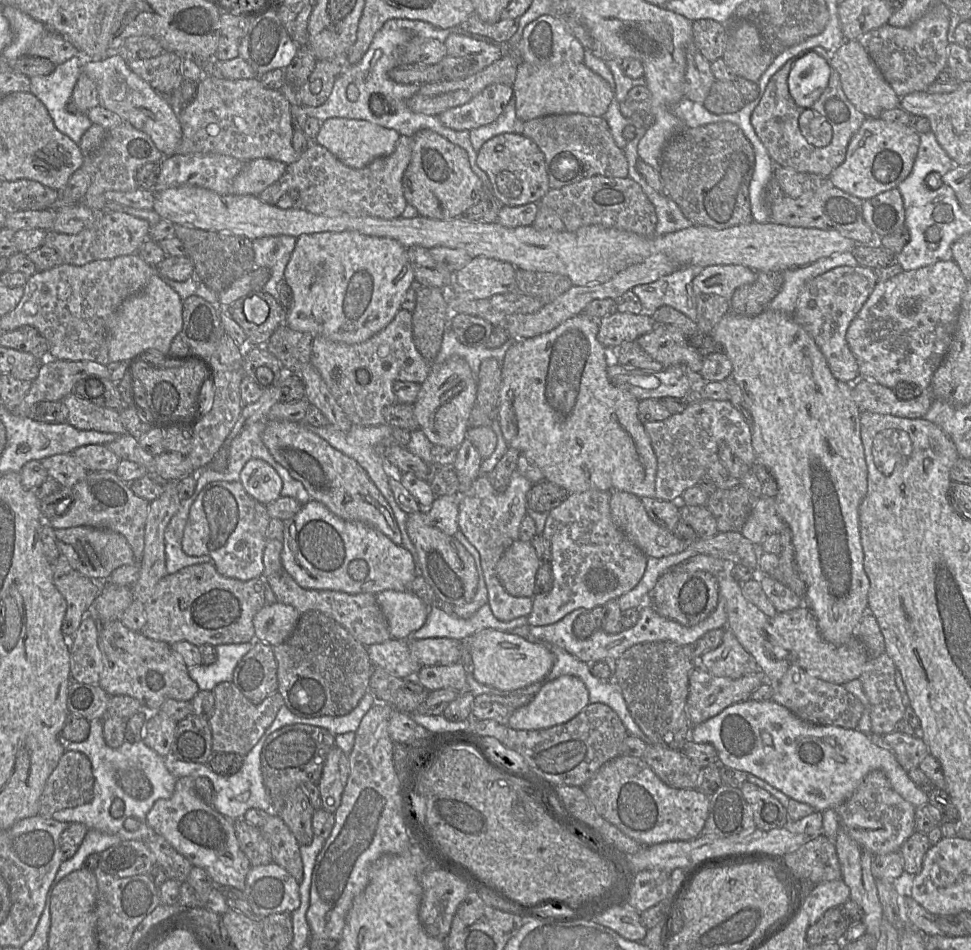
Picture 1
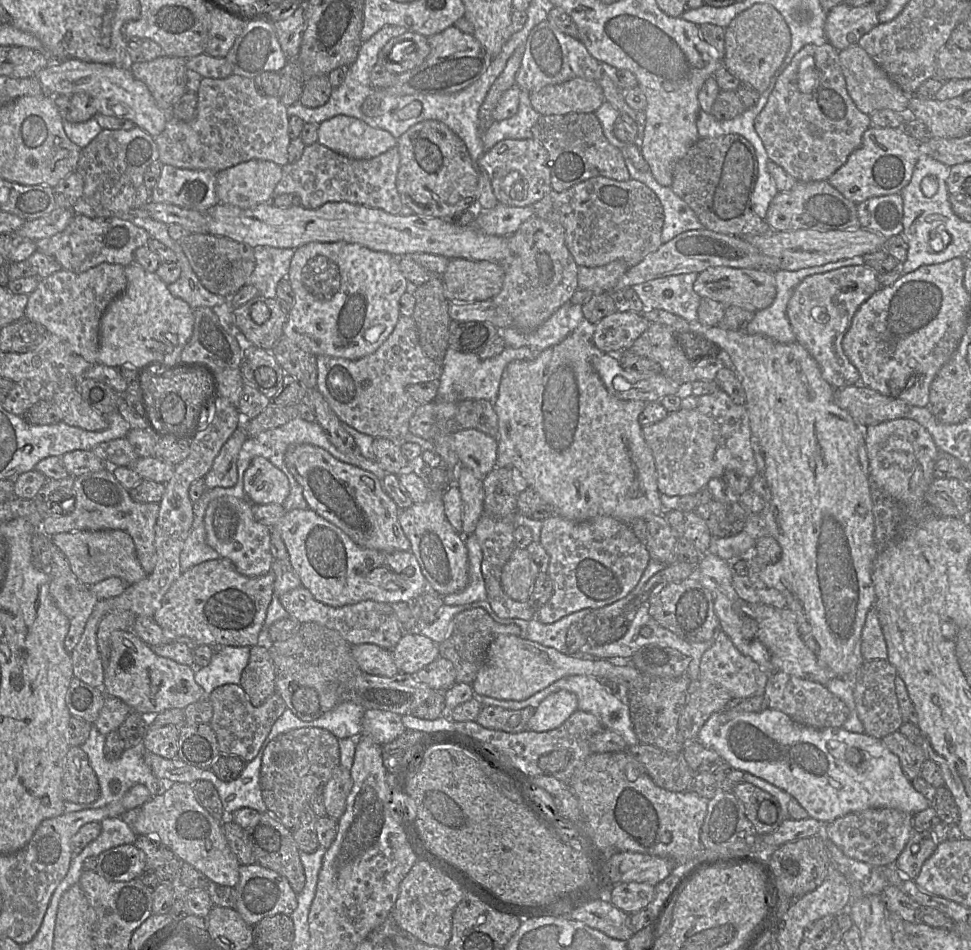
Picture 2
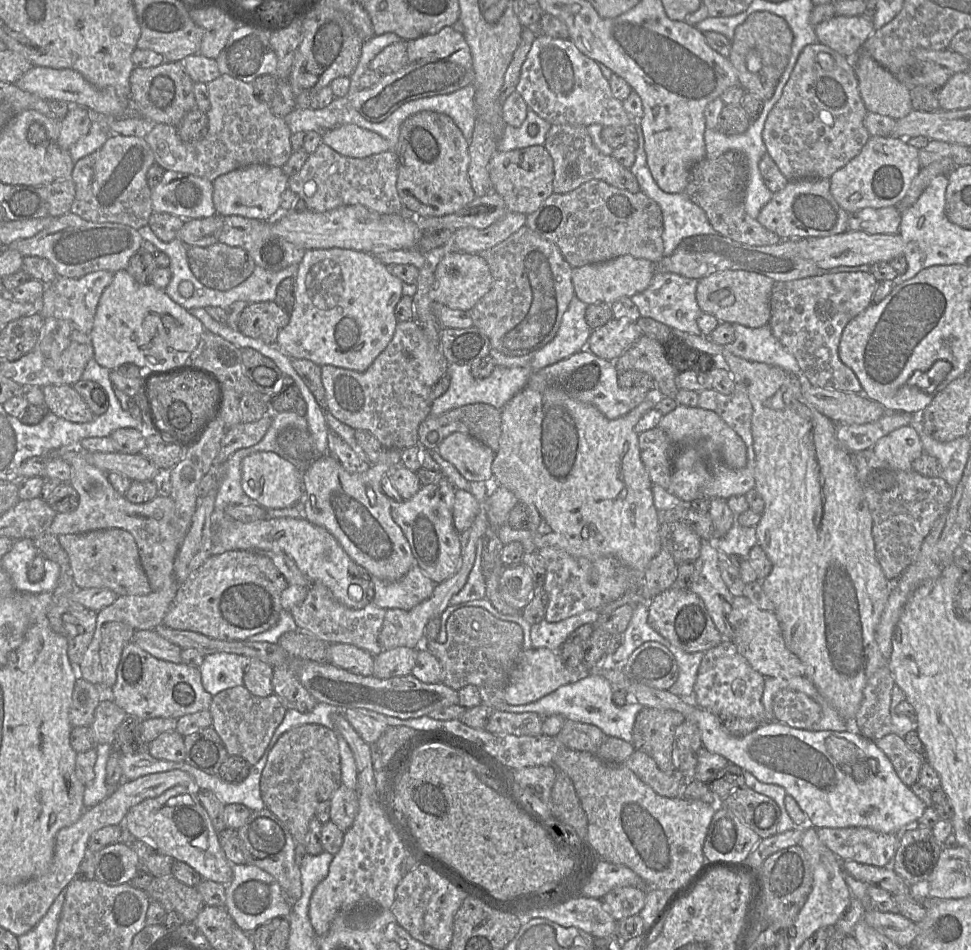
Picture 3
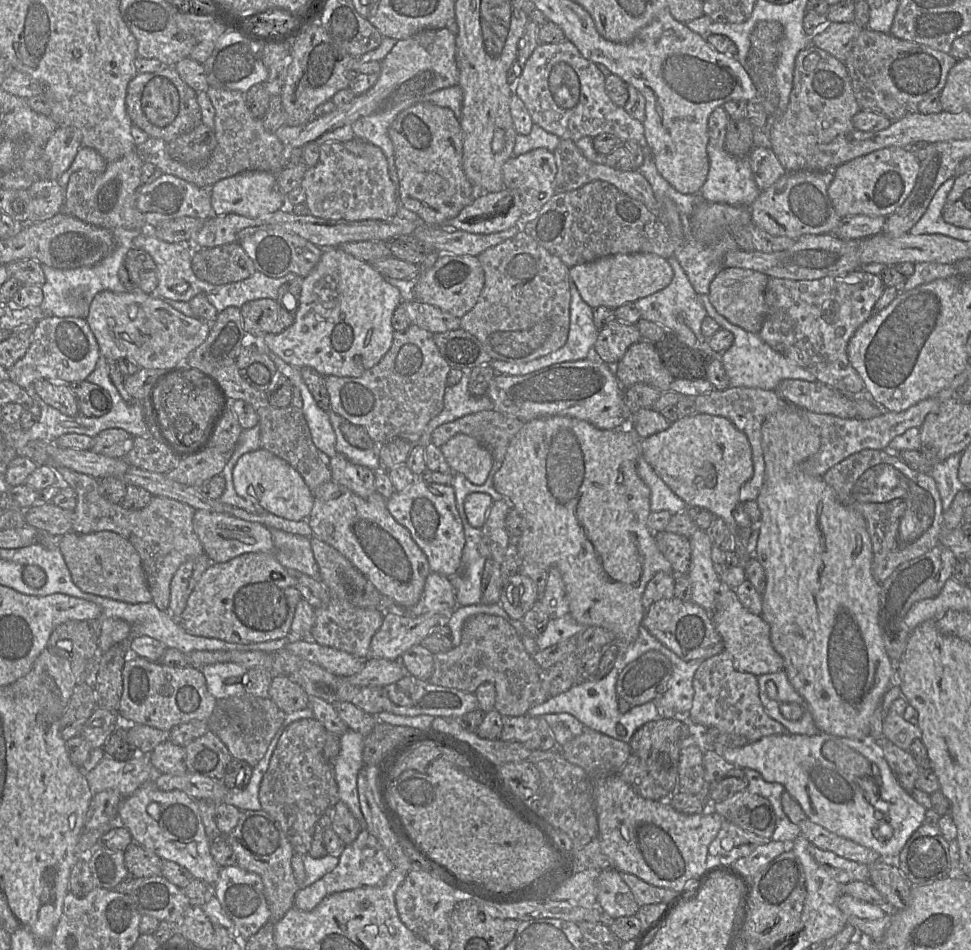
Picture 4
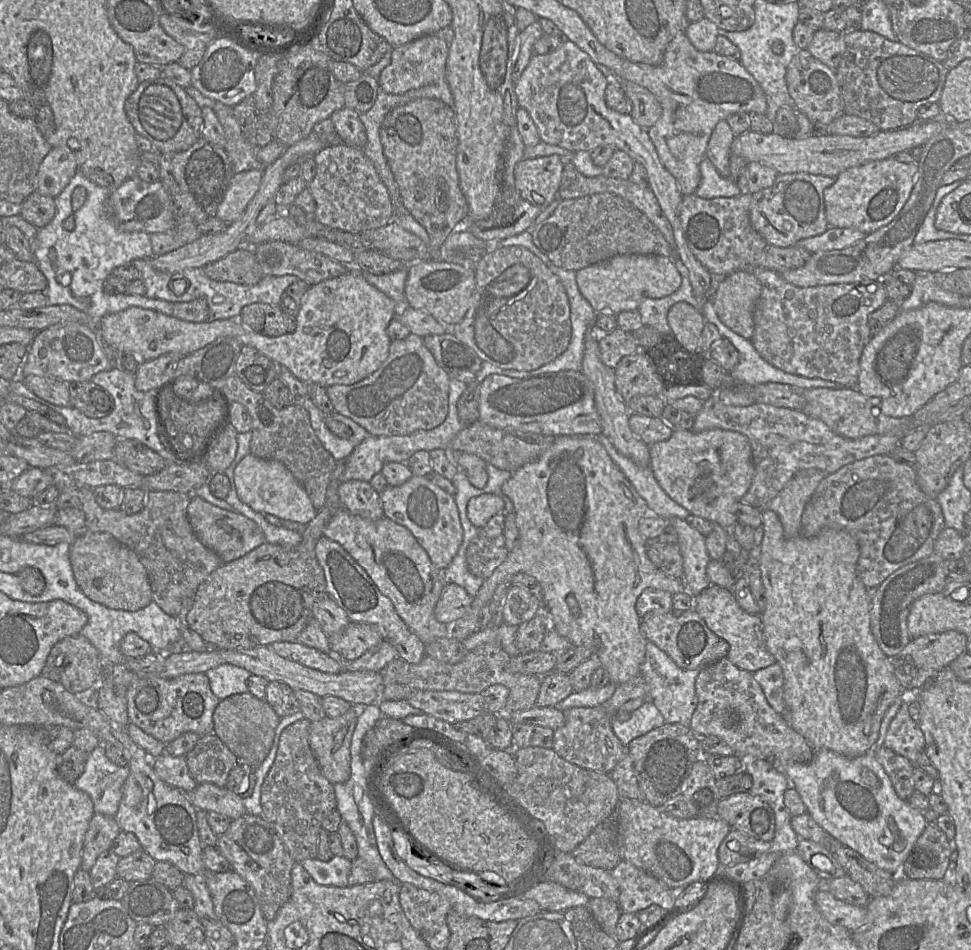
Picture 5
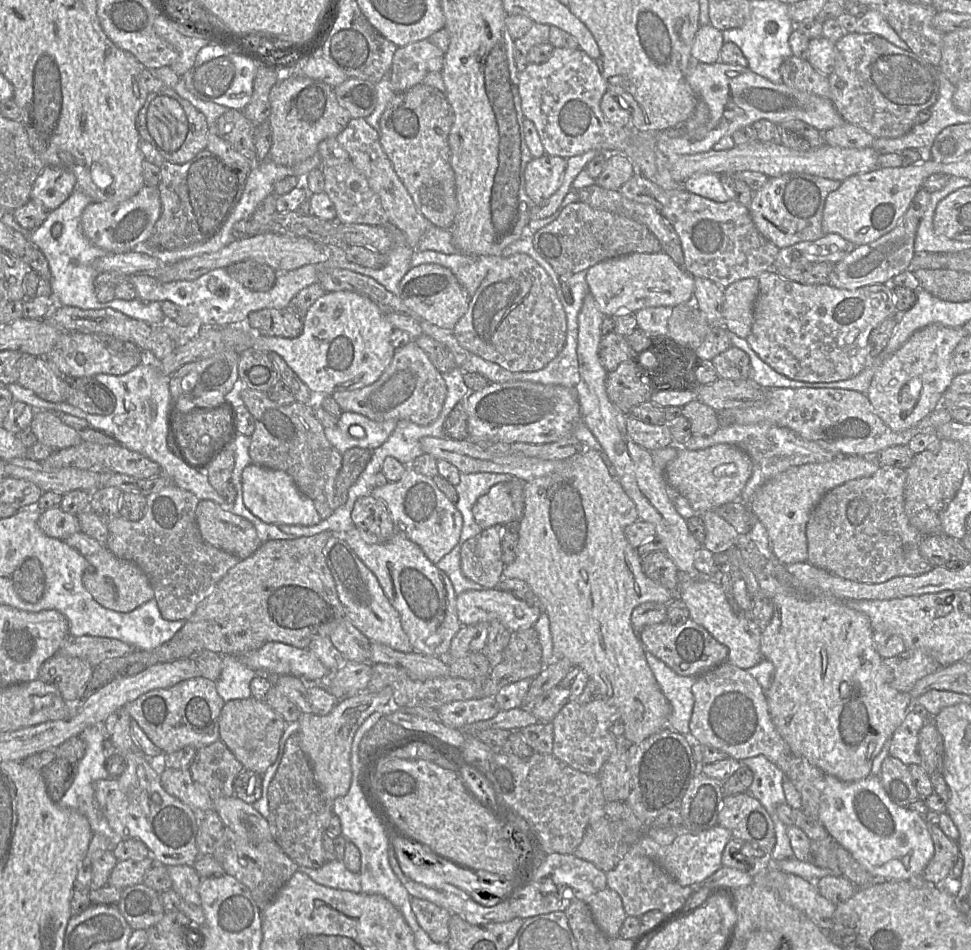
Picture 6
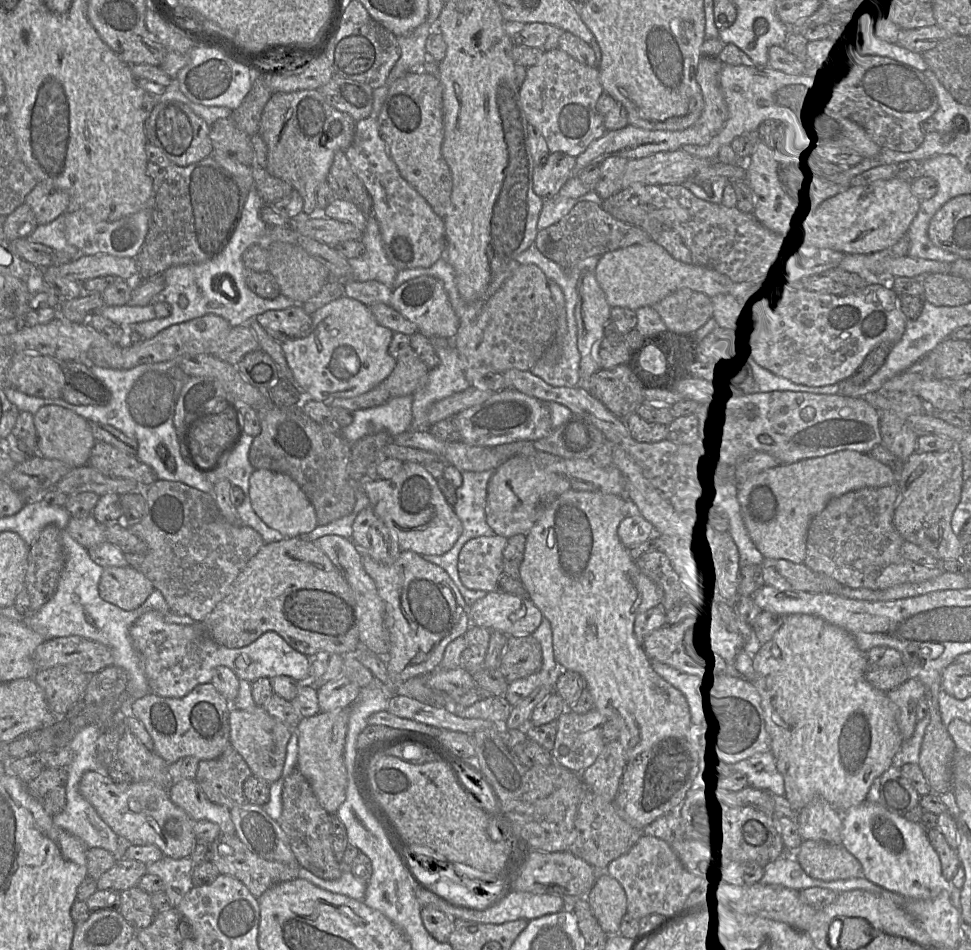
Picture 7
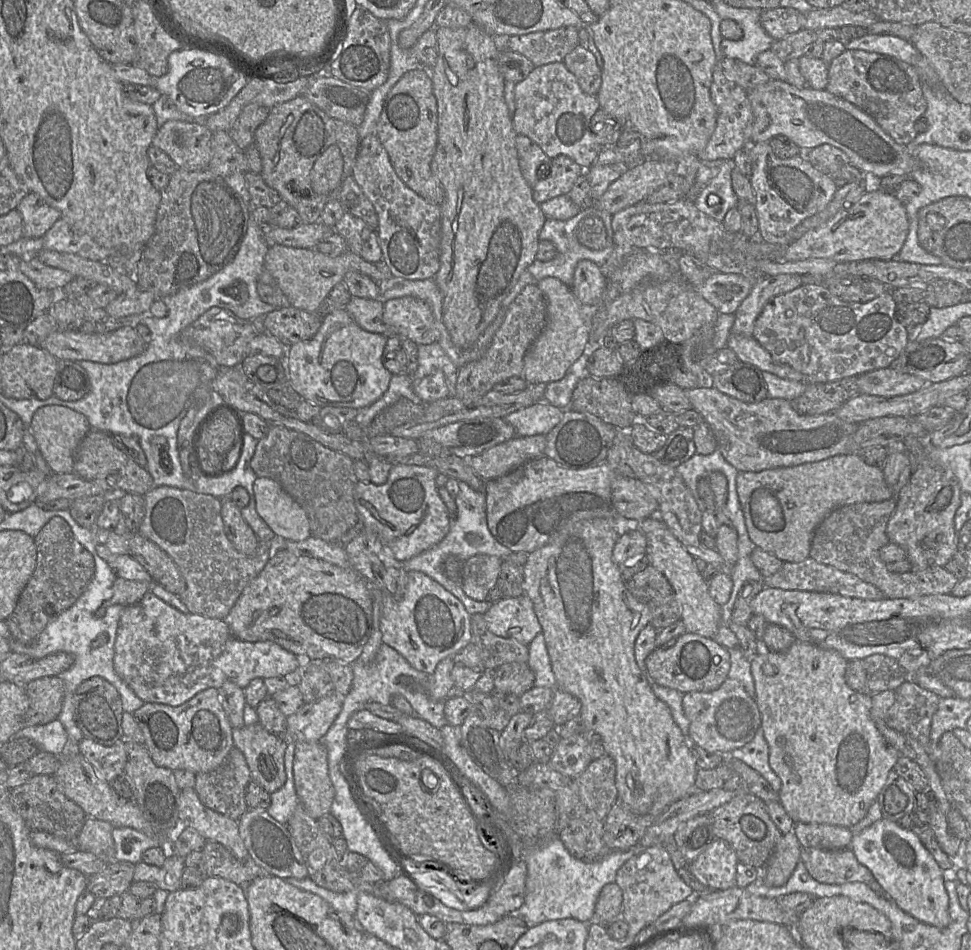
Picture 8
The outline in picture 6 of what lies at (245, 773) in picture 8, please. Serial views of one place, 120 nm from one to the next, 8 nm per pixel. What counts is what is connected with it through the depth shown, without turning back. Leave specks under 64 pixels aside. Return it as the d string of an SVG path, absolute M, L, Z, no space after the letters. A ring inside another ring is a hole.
M221 740L197 750L189 767L193 780L212 799L234 796L234 780L243 769Z

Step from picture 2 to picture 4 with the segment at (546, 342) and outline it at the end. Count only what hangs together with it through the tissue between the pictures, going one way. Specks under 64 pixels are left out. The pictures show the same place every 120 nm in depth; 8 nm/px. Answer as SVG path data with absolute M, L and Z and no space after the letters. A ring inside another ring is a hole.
M570 278L570 316L569 316L569 330L566 343L558 350L551 352L545 356L526 363L511 363L502 360L491 360L490 365L496 374L523 376L540 369L549 367L554 364L582 360L592 355L593 346L597 340L598 329L593 323L593 308L591 308L580 296L575 284Z

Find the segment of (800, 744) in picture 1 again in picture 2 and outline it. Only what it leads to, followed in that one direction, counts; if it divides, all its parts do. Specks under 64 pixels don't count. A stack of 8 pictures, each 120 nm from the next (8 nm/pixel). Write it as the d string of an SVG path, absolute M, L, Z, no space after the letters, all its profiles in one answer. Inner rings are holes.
M768 708L759 713L751 712L737 712L730 709L722 709L710 716L700 729L697 739L700 744L706 749L717 752L725 762L732 768L748 772L766 782L780 788L781 790L790 794L797 802L805 809L810 818L816 819L821 823L829 823L837 818L845 816L852 812L863 811L872 808L891 808L914 815L930 806L930 801L927 800L920 792L918 792L911 784L911 781L906 777L901 768L901 763L897 755L891 752L883 743L881 739L870 736L866 733L854 733L843 729L843 727L828 727L822 729L815 729L809 726L803 726L793 721L788 715L775 709ZM850 751L855 751L854 761L849 762L847 756Z

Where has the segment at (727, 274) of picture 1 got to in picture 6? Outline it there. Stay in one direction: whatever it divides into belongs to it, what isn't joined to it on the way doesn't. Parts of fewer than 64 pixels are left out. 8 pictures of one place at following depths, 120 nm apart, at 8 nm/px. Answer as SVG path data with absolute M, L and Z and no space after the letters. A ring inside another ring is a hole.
M745 278L723 289L723 325L738 337L746 339L752 329L754 304L760 290L759 280Z

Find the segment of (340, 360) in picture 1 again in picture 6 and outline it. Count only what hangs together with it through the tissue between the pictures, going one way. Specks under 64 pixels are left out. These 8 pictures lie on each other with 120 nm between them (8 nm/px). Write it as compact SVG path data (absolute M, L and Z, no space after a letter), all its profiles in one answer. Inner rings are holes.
M411 340L394 350L391 363L374 383L356 390L337 391L331 396L343 412L361 414L377 422L408 420L426 426L439 416L446 394L442 374L433 366L427 354Z

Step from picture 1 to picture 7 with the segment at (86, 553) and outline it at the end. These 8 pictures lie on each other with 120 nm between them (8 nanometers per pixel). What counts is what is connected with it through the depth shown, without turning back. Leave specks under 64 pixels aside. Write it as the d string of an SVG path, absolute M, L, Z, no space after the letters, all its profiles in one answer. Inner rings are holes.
M127 565L103 568L98 590L105 602L131 611L146 601L154 587L142 573Z

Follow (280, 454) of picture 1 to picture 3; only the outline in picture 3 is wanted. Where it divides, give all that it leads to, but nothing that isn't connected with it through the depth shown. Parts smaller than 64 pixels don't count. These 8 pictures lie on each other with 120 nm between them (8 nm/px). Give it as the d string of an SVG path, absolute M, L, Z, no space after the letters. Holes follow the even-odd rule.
M386 448L381 453L378 462L362 473L346 471L329 454L319 456L302 473L305 519L331 533L357 565L363 567L375 577L386 581L399 580L416 563L407 538L392 517L393 503L382 492L380 487L381 479L399 465L401 465L401 450Z

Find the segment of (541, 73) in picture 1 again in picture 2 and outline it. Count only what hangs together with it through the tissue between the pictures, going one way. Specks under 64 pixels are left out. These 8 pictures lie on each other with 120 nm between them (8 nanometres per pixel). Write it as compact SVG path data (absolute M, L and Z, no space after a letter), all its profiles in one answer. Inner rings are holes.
M574 78L531 92L530 102L541 116L595 113L605 102L599 82Z

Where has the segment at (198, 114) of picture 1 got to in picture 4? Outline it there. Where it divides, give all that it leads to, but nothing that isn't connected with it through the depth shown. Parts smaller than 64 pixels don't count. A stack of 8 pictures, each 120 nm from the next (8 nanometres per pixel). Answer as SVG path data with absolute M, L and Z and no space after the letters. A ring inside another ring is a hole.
M209 86L206 91L215 109L214 128L217 146L208 163L203 167L191 167L173 159L168 152L167 142L149 137L135 150L143 162L157 166L164 174L174 175L199 187L210 187L222 180L245 171L268 171L279 173L284 145L275 133L265 130L262 119L255 118L246 105L245 93Z

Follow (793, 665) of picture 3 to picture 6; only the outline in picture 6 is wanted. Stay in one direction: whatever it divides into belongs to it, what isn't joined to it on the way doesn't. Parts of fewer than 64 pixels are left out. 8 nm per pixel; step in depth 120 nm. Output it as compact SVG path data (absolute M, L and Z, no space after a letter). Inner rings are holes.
M679 571L678 597L686 604L690 618L728 648L727 662L748 670L762 661L760 649L762 630L749 613L736 612L730 606L717 578L697 573L683 574Z

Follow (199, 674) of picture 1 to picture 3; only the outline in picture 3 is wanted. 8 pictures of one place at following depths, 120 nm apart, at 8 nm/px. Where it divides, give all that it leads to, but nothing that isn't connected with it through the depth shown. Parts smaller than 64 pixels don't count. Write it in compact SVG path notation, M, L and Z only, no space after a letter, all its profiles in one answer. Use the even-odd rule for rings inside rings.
M232 653L205 655L202 664L198 667L203 688L215 696L223 690L242 686L249 661L249 657Z

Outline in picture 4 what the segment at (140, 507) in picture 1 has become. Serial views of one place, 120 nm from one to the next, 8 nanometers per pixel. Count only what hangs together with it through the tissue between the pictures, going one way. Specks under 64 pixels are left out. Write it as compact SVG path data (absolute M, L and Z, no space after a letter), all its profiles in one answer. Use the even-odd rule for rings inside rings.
M21 436L15 441L17 456L30 458L37 465L50 466L58 473L60 483L69 485L76 492L73 532L88 534L113 531L130 541L140 556L152 601L159 610L168 611L173 575L182 563L204 553L202 543L193 528L195 509L186 503L163 496L152 496L145 507L137 510L129 510L120 503L112 503L100 493L98 479L55 462L56 447L54 442L33 440L27 436Z

